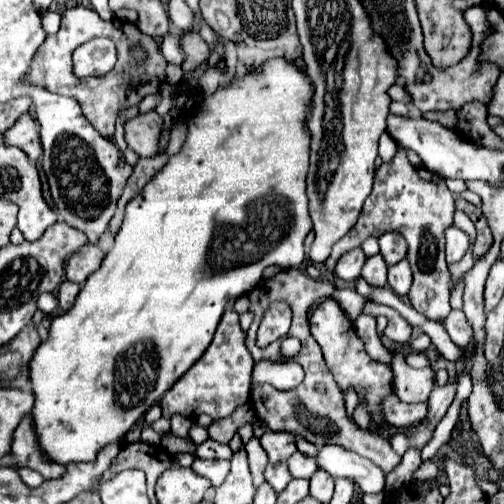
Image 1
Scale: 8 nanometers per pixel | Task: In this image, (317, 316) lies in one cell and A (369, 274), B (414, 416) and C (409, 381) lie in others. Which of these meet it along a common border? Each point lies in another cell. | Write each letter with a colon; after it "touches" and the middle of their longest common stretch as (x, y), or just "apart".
A: apart
B: touches (382, 407)
C: touches (394, 377)

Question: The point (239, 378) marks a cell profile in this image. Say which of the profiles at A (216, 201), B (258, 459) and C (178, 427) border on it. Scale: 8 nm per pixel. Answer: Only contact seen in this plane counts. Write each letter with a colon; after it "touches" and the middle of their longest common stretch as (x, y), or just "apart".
A: touches (199, 356)
B: apart
C: touches (181, 415)

